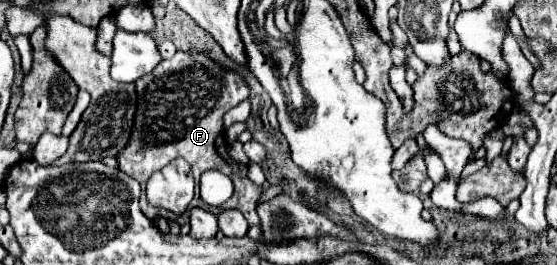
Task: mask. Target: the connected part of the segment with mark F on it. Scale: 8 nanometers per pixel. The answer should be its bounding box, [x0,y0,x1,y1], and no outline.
[117,51,263,225]

